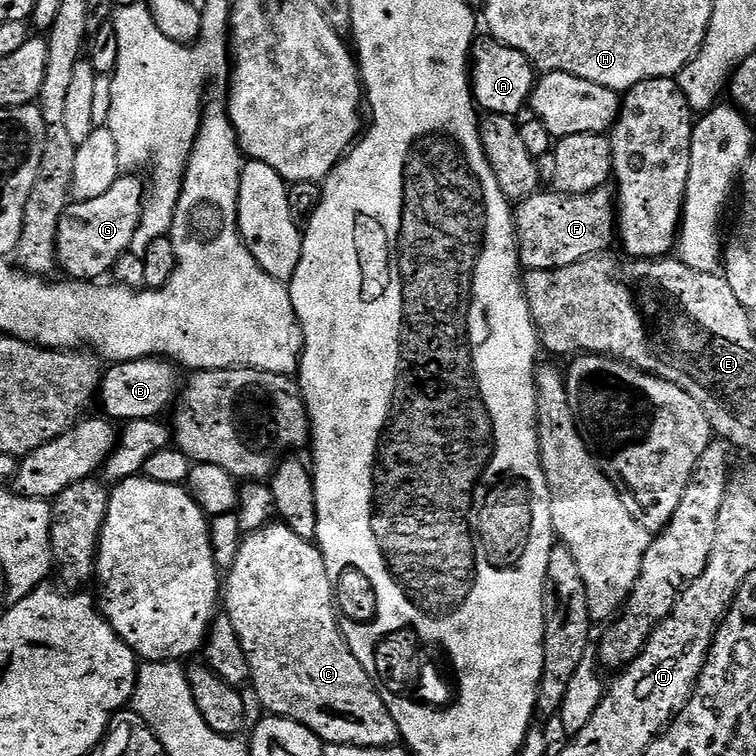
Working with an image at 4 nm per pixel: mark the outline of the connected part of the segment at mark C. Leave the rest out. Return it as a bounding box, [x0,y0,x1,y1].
[222,522,401,748]

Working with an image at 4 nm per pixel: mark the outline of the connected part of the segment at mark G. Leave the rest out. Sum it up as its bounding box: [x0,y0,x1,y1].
[56,175,146,282]

